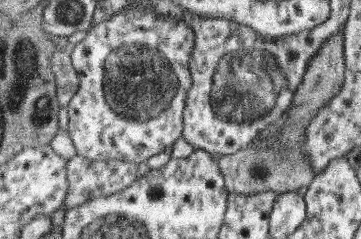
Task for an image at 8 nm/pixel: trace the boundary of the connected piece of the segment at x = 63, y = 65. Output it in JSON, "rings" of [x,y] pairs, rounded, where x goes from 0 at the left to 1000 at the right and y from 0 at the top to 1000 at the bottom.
{"rings":[[[197,209],[152,213],[141,234],[141,289],[152,305],[166,439],[188,448],[222,368],[222,331],[197,247]]]}

